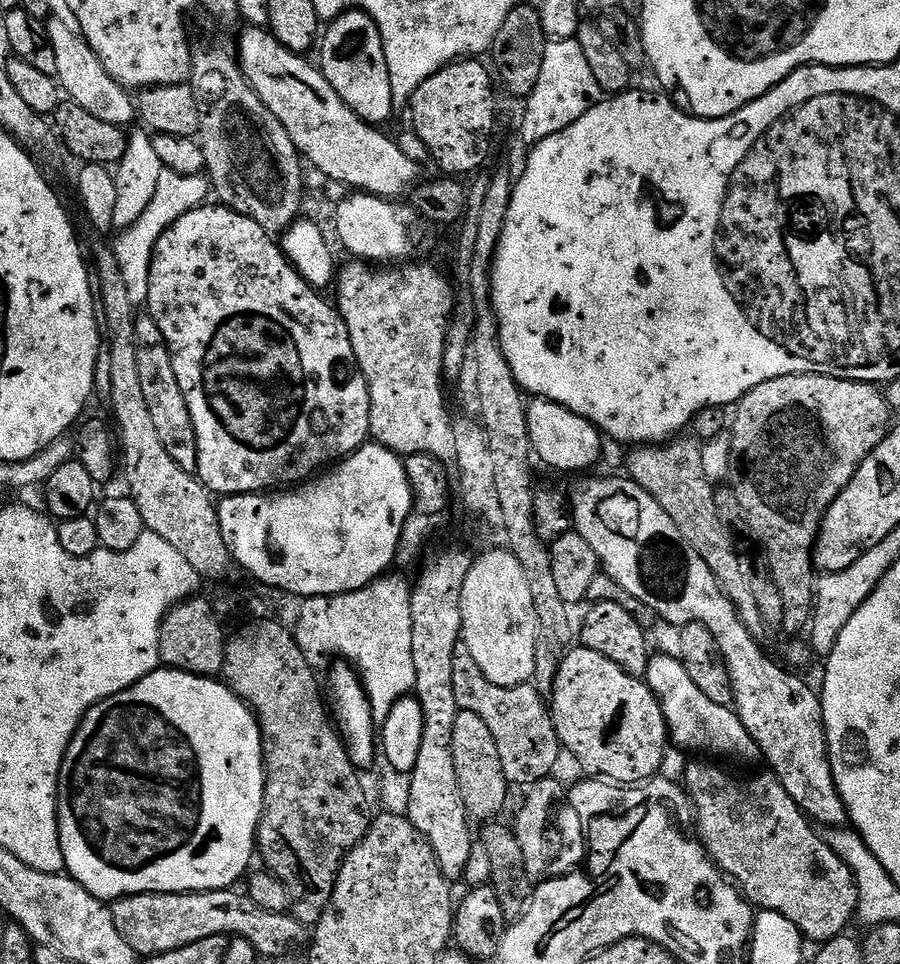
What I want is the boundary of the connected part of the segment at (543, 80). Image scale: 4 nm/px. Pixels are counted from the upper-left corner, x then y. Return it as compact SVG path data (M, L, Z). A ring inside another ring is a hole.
M570 46L570 64L562 62L562 56L555 50L549 51L544 57L538 86L526 100L528 109L524 112L524 128L532 136L548 140L566 131L571 124L579 125L593 111L592 103L601 96L598 82L594 82L594 73L590 71L590 62L586 62L579 47Z

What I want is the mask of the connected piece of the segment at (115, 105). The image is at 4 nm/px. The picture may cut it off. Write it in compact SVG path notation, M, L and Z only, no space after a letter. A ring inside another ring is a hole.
M53 19L47 25L48 37L54 46L54 58L58 61L58 70L55 77L67 99L73 104L82 106L102 122L113 124L118 128L131 125L137 119L138 108L131 100L129 89L113 78L102 66L98 54L88 45L80 32L70 30L70 26L62 26L62 22Z

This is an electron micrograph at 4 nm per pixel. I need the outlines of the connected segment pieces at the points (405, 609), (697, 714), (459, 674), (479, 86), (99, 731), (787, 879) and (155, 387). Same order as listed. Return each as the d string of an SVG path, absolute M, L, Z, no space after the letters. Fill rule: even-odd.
M384 576L381 580L373 579L365 588L359 588L353 592L343 592L337 596L310 596L303 601L304 604L300 608L300 617L294 623L294 635L298 646L302 650L302 654L306 654L306 658L313 666L320 666L323 660L328 660L331 656L341 656L349 665L356 669L356 675L360 677L361 684L364 685L364 693L368 696L368 701L372 707L372 717L376 720L377 725L384 725L390 715L390 710L394 704L403 696L409 695L416 687L416 671L414 670L414 630L412 629L412 588L410 580L404 576Z
M653 655L648 661L646 677L648 689L660 699L660 705L667 719L671 743L684 750L694 752L712 752L716 756L740 758L748 762L761 759L760 748L740 720L739 715L729 706L718 706L710 702L686 674L686 666L675 655Z
M463 646L454 650L454 698L458 698L458 706L461 711L469 711L478 714L482 718L482 722L486 722L486 727L490 729L490 734L494 734L494 746L498 746L498 758L502 758L502 774L506 774L509 785L528 784L527 786L535 786L542 780L549 779L553 775L552 772L556 768L556 763L562 757L562 745L558 734L556 733L556 723L552 721L552 714L549 705L546 703L545 697L531 683L522 686L514 686L507 688L506 686L494 686L494 682L490 682L490 678L486 678L486 674L482 674L482 670L478 670L478 662L474 662L474 658L470 658L470 650Z
M476 58L466 63L455 63L437 73L424 85L416 105L412 108L411 127L422 138L429 157L441 168L441 173L452 178L468 176L471 172L480 172L496 156L496 131L500 128L500 116L496 113L496 92L492 89L492 76L480 65Z
M161 666L125 692L95 704L84 715L80 729L66 750L60 771L58 826L67 875L105 902L115 902L124 896L141 896L144 892L223 892L231 889L236 886L232 884L245 879L244 871L251 866L252 852L254 856L258 848L260 817L264 814L265 779L264 733L251 707L223 679L195 676L192 672Z
M716 762L711 764L692 764L684 772L683 787L686 789L687 799L692 799L692 808L696 811L694 826L704 826L704 833L698 837L699 843L705 852L714 854L712 863L721 872L730 870L746 884L747 894L750 894L749 904L758 902L758 910L782 910L790 922L802 924L802 930L810 932L810 942L822 946L822 938L832 940L838 936L842 924L853 923L858 909L854 900L860 900L856 889L856 880L850 880L852 872L842 868L842 862L818 842L821 833L815 827L806 828L808 817L798 814L794 810L796 803L790 794L786 794L786 786L778 786L774 778L764 778L760 784L752 784L748 788L728 786L714 790L716 776L721 765Z
M144 318L136 325L136 338L140 347L142 390L146 394L146 406L150 406L150 418L154 418L154 430L158 430L162 446L166 446L166 454L170 454L170 458L174 458L182 470L195 473L200 466L198 438L182 386L178 386L178 378L174 374L172 355L164 343L164 335L151 318Z

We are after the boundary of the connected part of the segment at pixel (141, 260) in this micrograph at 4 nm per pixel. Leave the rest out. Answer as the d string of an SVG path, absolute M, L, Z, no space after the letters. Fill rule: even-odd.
M165 171L163 178L158 183L158 190L155 191L154 198L151 199L145 213L138 218L135 225L119 237L121 240L114 244L114 251L122 270L122 282L126 282L126 294L136 298L147 298L150 294L148 270L152 267L157 242L176 221L187 216L193 208L199 208L205 203L204 188L196 183L200 182L193 182L191 179L180 176L177 172Z

